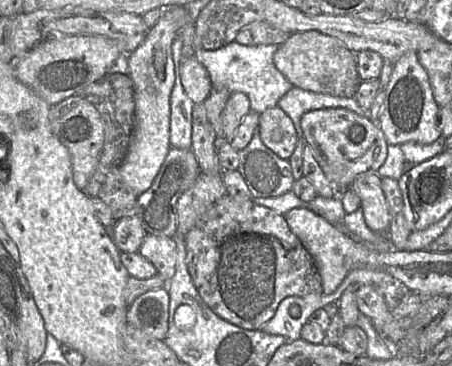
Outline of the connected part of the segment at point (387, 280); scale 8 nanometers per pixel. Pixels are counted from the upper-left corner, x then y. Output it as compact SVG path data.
M373 269L351 270L332 292L337 295L337 305L343 292L356 284L370 284L376 287L384 297L386 304L391 308L401 301L406 289L400 281L387 272Z

